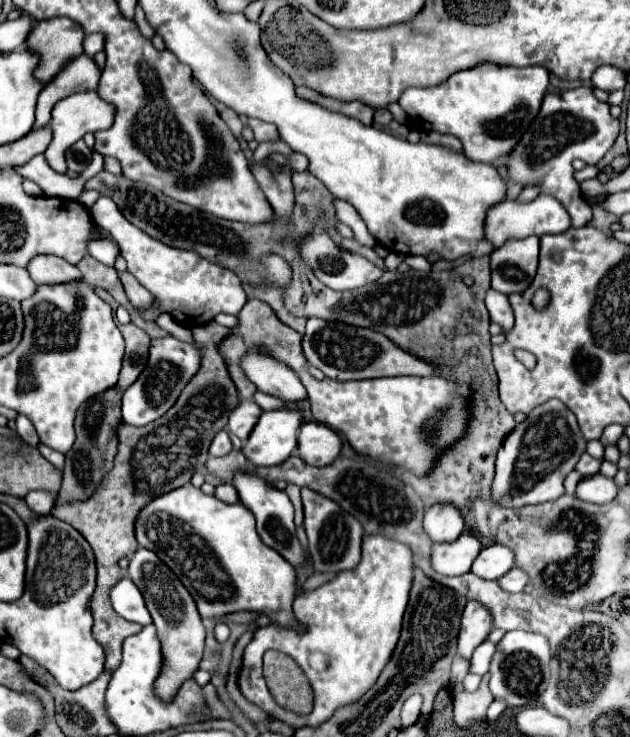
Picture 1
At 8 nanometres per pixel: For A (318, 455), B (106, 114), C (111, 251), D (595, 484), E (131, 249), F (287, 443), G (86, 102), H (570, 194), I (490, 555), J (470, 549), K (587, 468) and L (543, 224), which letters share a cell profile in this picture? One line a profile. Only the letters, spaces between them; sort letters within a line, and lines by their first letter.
A
B G
C
D
E
F
H
I
J
K
L

